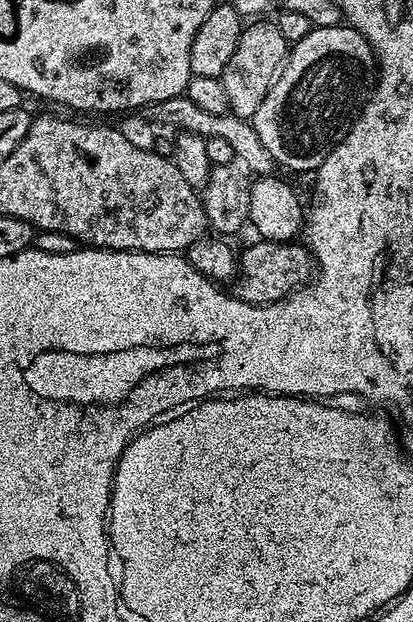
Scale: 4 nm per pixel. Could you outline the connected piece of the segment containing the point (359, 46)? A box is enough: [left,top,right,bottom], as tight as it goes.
[253,24,377,173]

